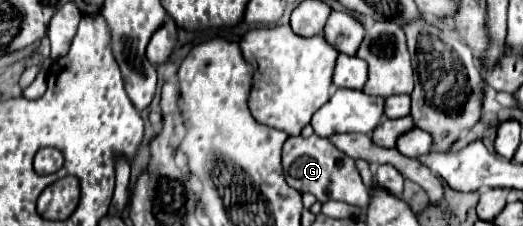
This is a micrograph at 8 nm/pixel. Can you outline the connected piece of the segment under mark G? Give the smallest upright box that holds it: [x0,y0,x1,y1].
[283,134,369,208]

